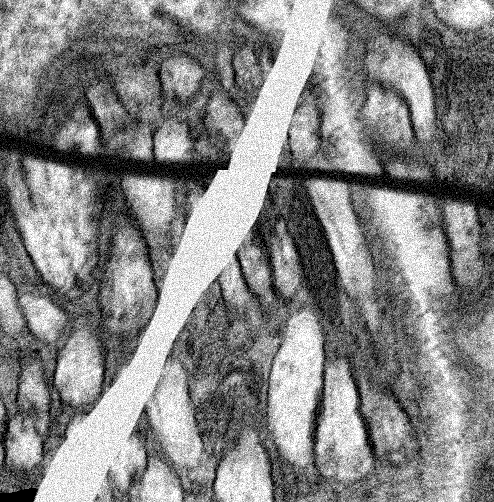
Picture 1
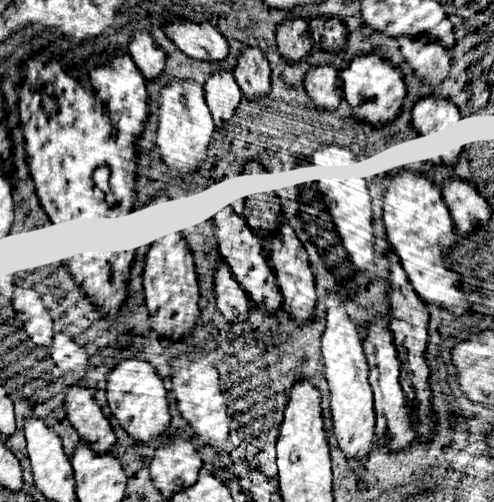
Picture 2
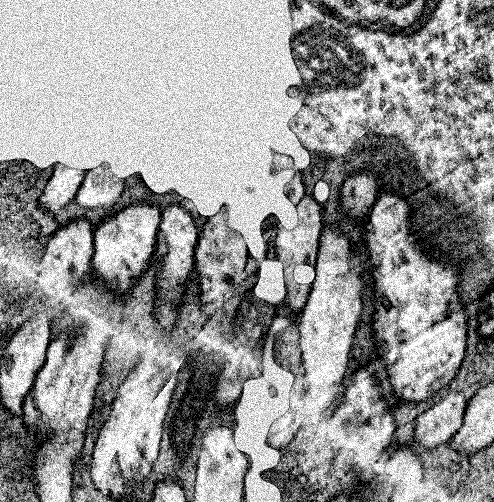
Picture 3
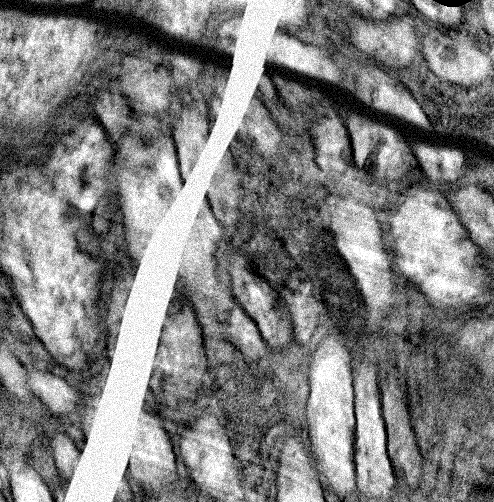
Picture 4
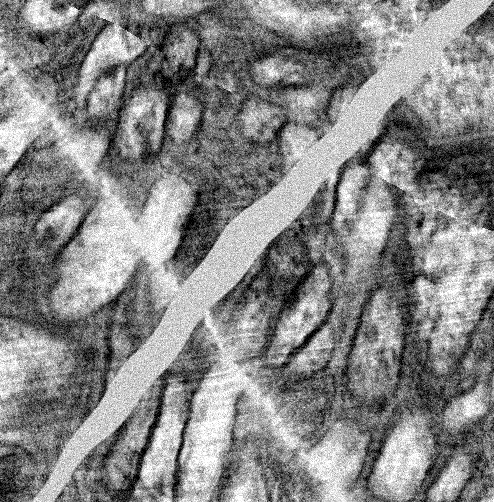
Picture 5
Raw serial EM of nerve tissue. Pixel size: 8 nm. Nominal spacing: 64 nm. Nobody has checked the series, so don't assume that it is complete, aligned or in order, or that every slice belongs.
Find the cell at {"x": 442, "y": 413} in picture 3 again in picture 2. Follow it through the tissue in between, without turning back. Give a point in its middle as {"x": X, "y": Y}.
{"x": 64, "y": 354}

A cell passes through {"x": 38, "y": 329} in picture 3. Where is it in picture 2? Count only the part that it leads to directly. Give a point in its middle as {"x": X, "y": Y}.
{"x": 466, "y": 208}

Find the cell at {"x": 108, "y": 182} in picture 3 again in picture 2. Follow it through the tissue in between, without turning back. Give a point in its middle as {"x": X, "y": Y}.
{"x": 428, "y": 57}

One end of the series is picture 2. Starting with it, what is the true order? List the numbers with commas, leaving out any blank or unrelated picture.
2, 5, 4, 1, 3

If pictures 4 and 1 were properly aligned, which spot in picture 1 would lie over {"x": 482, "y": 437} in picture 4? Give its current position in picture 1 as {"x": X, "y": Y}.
{"x": 474, "y": 419}

